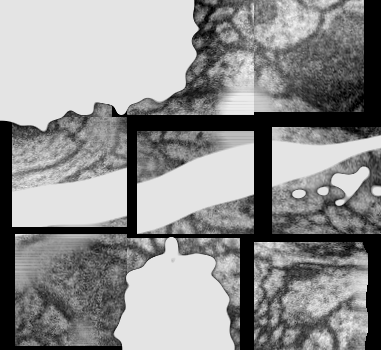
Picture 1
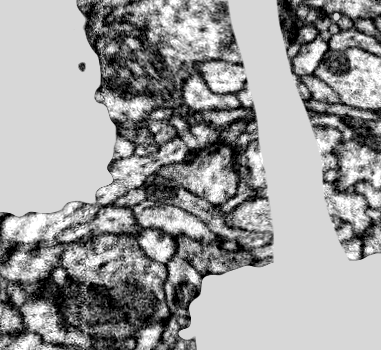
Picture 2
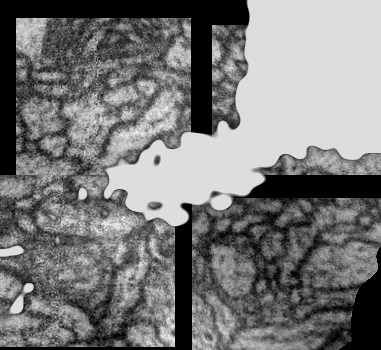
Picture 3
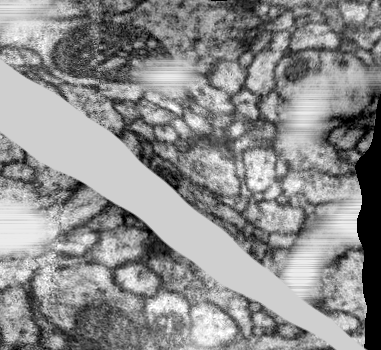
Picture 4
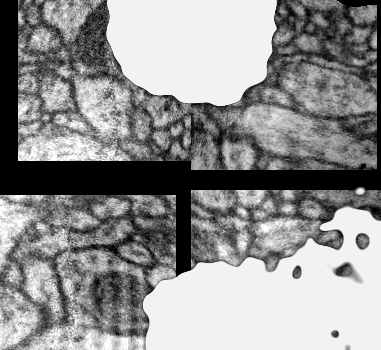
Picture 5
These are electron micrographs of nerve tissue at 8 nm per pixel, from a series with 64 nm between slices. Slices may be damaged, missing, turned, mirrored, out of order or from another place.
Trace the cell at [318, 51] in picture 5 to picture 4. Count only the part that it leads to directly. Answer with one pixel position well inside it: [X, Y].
[313, 35]

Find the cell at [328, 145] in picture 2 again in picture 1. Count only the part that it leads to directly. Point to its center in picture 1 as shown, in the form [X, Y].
[241, 70]

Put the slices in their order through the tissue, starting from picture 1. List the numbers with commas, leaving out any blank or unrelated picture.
1, 3, 2, 4, 5

